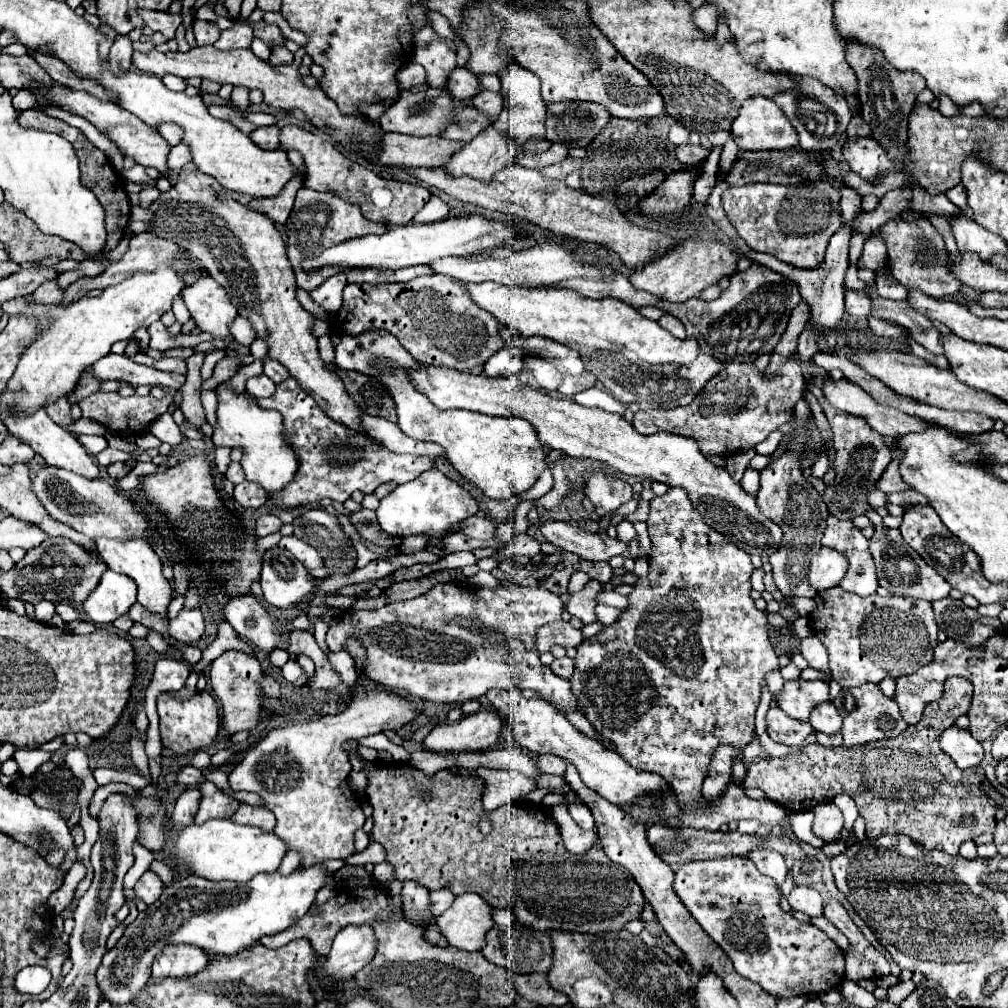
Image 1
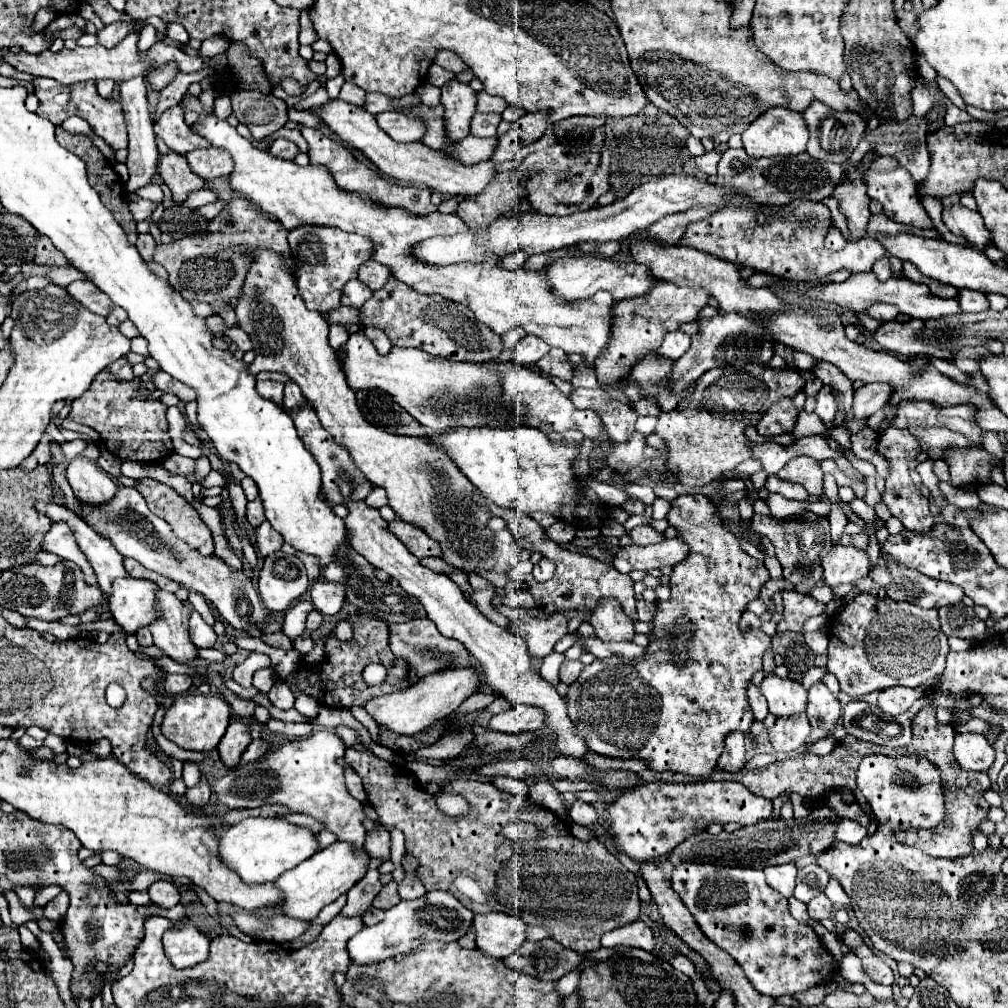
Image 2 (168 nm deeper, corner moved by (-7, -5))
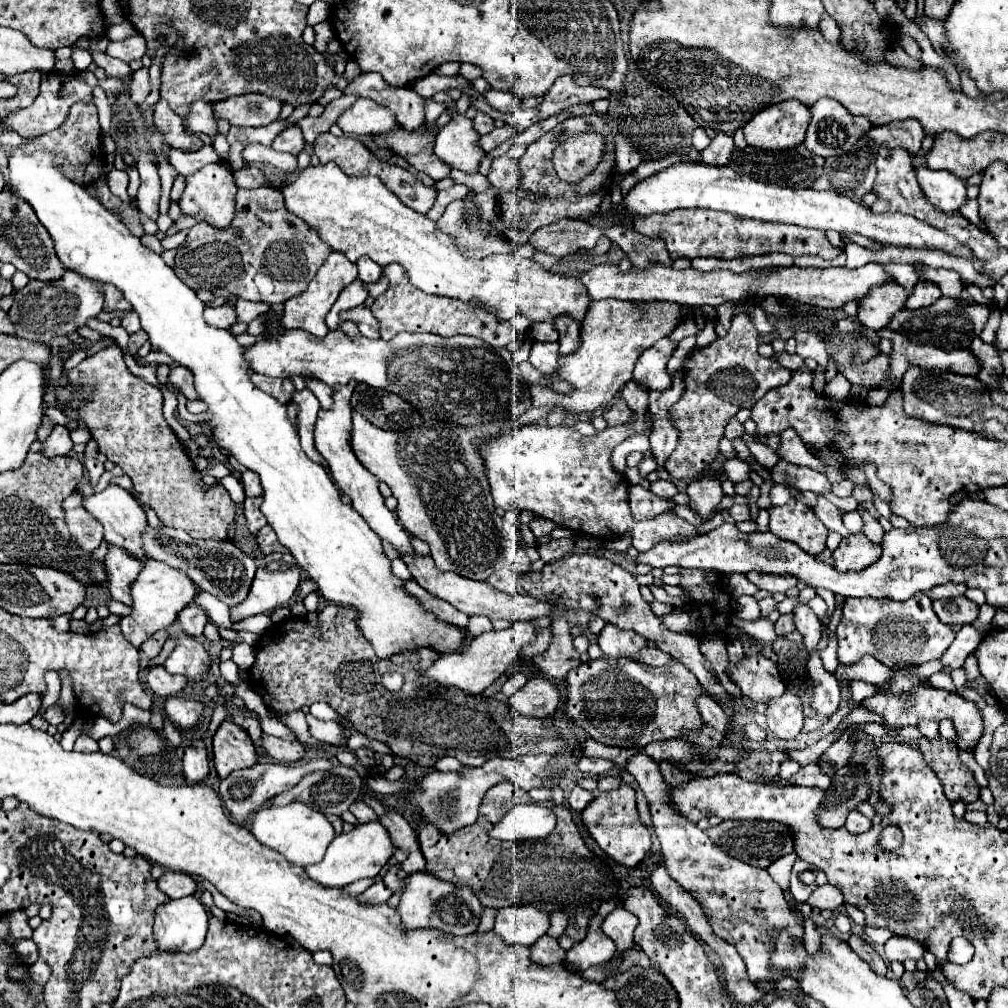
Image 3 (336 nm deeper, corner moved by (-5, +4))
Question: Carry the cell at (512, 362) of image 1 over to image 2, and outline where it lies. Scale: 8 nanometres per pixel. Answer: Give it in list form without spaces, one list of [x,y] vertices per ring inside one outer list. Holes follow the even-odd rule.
[[[526,335],[518,347],[514,349],[514,361],[522,367],[530,367],[534,365],[538,359],[542,359],[546,353],[550,351],[550,347],[546,343],[542,343],[542,339],[534,337],[534,335]]]

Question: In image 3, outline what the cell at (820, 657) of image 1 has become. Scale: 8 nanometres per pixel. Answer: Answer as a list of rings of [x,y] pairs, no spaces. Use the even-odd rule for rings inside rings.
[[[796,604],[794,622],[796,622],[796,630],[804,636],[804,646],[808,650],[814,650],[818,640],[822,638],[820,618],[810,610],[808,604]]]

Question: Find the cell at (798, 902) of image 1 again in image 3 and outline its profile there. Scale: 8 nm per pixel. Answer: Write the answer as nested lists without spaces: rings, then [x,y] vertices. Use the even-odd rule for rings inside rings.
[[[824,884],[810,894],[808,904],[812,908],[820,908],[820,910],[836,910],[838,906],[844,904],[844,900],[842,900],[840,890],[836,890],[832,884]]]

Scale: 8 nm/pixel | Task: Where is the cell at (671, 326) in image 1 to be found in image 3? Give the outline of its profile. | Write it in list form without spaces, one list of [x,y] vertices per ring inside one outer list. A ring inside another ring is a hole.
[[[662,338],[656,346],[644,350],[634,368],[634,382],[644,386],[646,390],[666,390],[672,386],[672,376],[666,370],[666,364],[676,348],[676,342],[670,338]]]

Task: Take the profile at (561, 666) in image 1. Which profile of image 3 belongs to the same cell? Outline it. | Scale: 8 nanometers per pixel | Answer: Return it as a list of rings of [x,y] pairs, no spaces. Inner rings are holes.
[[[560,616],[552,620],[550,646],[546,652],[536,654],[532,662],[540,674],[550,680],[564,680],[572,668],[580,666],[580,656],[572,646],[572,634],[566,618]]]

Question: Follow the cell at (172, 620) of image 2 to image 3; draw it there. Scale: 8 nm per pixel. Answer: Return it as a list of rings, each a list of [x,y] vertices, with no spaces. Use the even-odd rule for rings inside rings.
[[[178,620],[168,630],[170,630],[170,638],[178,636],[178,646],[174,648],[170,658],[164,662],[164,668],[170,674],[186,676],[188,684],[202,682],[212,666],[212,658],[208,656],[208,652],[202,648],[202,644],[196,638],[186,636],[180,630]]]

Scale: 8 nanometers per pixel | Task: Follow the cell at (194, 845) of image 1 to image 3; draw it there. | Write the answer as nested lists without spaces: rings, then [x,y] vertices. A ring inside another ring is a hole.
[[[302,802],[264,808],[264,810],[256,812],[250,818],[246,828],[256,836],[258,842],[262,842],[264,846],[284,854],[292,864],[298,864],[298,866],[308,866],[308,864],[320,862],[324,858],[324,852],[326,852],[328,844],[336,836],[336,832],[332,828],[332,824],[328,822],[328,818],[324,814],[308,808]]]

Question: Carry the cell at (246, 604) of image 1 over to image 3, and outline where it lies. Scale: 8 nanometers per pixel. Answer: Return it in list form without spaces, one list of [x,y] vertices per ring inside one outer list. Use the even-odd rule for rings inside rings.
[[[148,528],[144,532],[144,552],[152,560],[168,562],[172,568],[184,570],[204,592],[216,596],[228,606],[240,604],[248,596],[256,564],[250,556],[246,556],[232,542],[216,542],[216,540],[192,540],[190,534],[176,528]]]

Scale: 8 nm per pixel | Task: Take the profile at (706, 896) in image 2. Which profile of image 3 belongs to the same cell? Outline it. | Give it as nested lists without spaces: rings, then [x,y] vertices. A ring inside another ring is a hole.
[[[634,754],[628,760],[626,770],[636,778],[636,784],[648,800],[654,828],[662,844],[664,866],[668,874],[700,902],[714,934],[732,944],[742,954],[742,960],[746,962],[752,982],[778,982],[780,978],[784,978],[784,974],[772,974],[772,966],[768,966],[768,952],[772,952],[768,930],[786,928],[792,936],[802,938],[804,926],[802,918],[790,912],[782,888],[770,878],[770,874],[764,868],[750,866],[738,858],[728,856],[716,844],[712,844],[704,830],[700,830],[694,822],[686,820],[676,810],[670,798],[670,786],[660,774],[658,764],[650,756]]]

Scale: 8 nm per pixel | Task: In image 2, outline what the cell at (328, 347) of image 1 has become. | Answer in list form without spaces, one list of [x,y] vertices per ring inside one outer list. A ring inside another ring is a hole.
[[[330,325],[330,347],[340,349],[348,341],[348,331],[342,325]]]

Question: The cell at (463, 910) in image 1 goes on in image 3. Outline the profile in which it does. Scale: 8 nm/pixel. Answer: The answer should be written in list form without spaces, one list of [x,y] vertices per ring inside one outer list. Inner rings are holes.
[[[534,906],[500,908],[496,914],[494,932],[510,944],[532,946],[550,926],[550,914]]]

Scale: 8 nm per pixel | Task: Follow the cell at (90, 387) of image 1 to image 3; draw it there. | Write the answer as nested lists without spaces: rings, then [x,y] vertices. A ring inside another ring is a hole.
[[[138,330],[130,336],[130,342],[128,342],[128,354],[136,354],[138,348],[148,340],[148,334],[144,334],[144,330]]]

